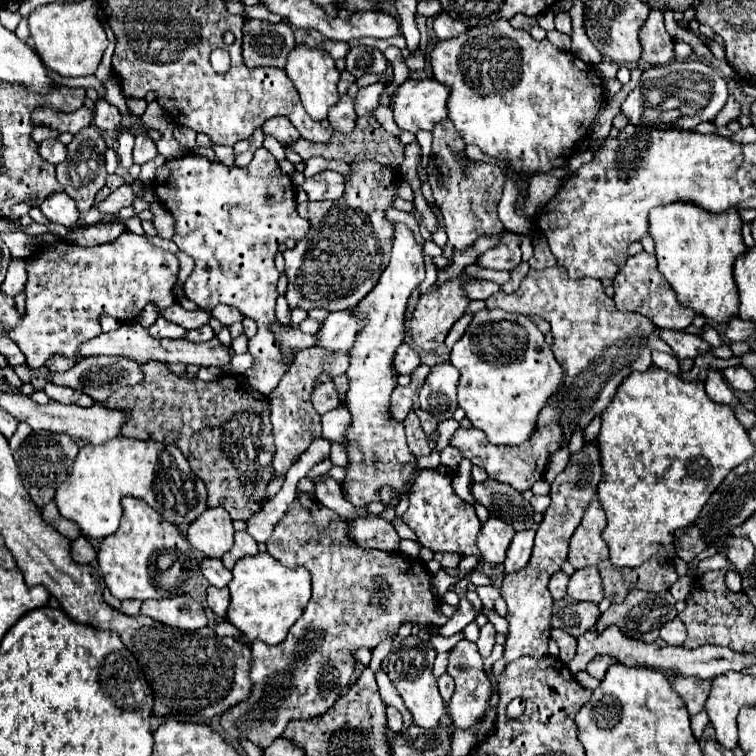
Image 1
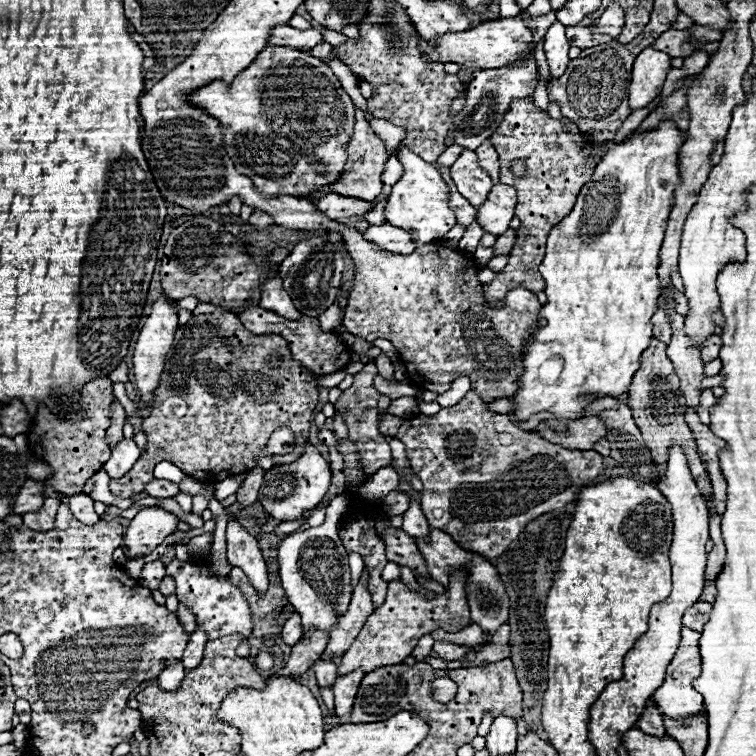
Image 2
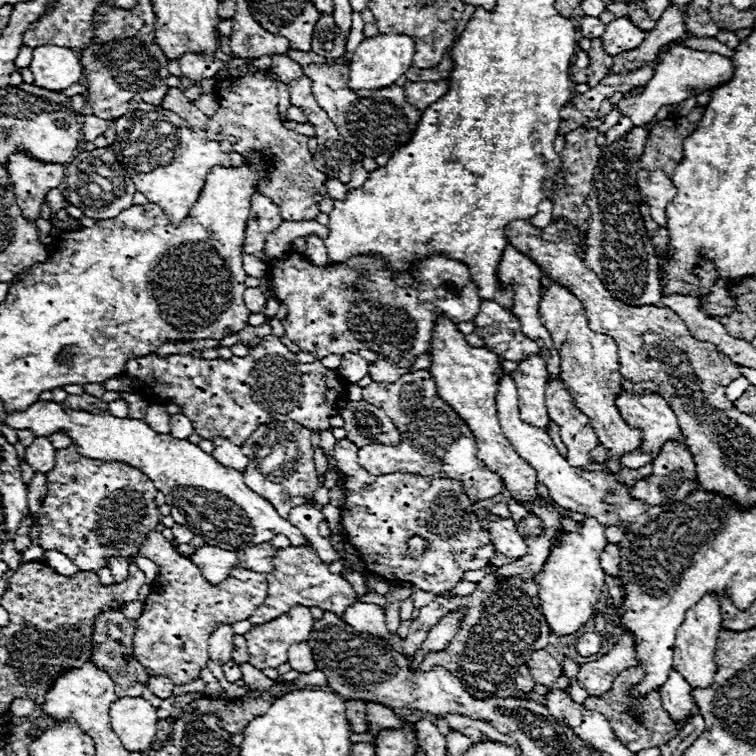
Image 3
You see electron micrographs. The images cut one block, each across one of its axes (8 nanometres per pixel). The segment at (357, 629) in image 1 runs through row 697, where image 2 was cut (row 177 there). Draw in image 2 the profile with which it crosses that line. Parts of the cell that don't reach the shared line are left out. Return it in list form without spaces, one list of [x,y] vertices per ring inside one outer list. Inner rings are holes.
[[[270,46],[268,50],[260,52],[258,60],[240,72],[230,86],[216,82],[208,84],[206,88],[198,88],[190,96],[190,102],[202,106],[210,116],[220,120],[224,146],[228,156],[234,160],[236,170],[252,178],[254,186],[264,196],[308,196],[322,186],[334,184],[344,172],[344,164],[348,160],[346,146],[352,138],[356,122],[354,104],[338,84],[334,72],[330,72],[330,66],[308,52]]]

